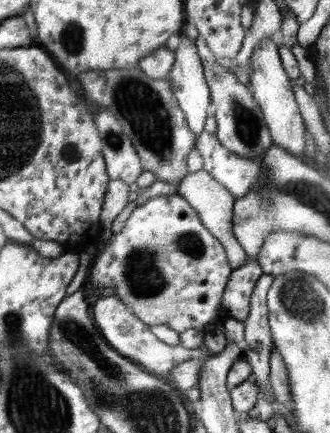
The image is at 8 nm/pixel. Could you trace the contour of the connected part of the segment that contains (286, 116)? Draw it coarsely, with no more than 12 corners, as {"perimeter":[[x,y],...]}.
{"perimeter":[[272,38],[255,45],[250,89],[273,143],[304,155],[305,123]]}

